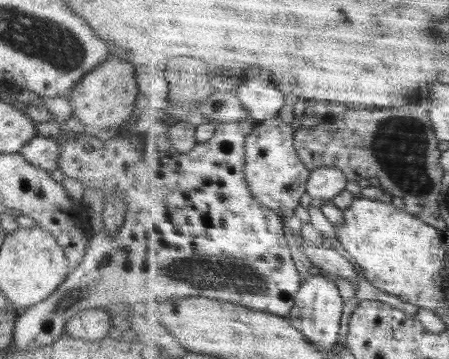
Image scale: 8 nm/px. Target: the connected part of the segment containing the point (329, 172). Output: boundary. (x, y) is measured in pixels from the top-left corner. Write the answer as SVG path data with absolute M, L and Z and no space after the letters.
M324 167L312 171L308 183L308 192L312 198L332 200L347 190L349 177L345 171L337 167Z

